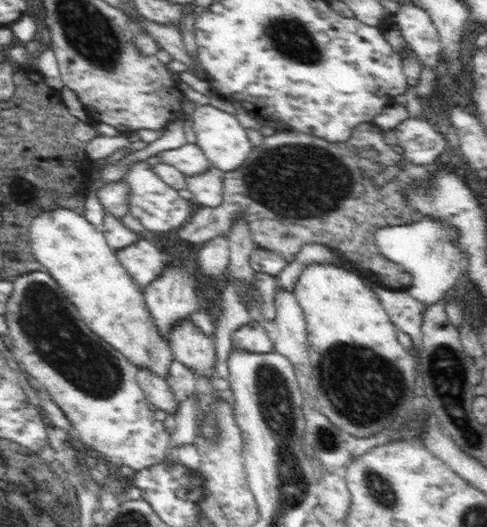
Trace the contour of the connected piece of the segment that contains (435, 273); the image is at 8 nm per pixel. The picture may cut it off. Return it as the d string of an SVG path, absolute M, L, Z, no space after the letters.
M422 215L414 223L406 225L387 225L376 230L376 247L390 261L402 265L412 276L412 283L407 288L415 300L424 304L435 304L440 298L445 298L446 293L453 289L460 273L468 267L468 256L458 248L454 241L458 237L458 230L454 226L448 226L444 222L438 222L430 216Z

